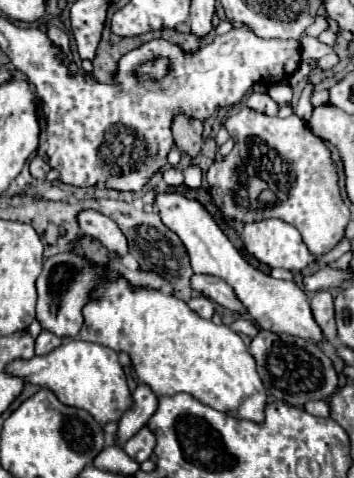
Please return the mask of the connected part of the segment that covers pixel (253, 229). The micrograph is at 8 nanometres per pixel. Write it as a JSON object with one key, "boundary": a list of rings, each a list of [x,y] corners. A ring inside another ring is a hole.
{"boundary":[[[266,219],[266,221],[260,221],[260,223],[244,225],[244,235],[242,237],[244,237],[246,251],[250,255],[254,255],[260,263],[268,265],[270,269],[280,267],[280,269],[288,269],[288,271],[302,271],[310,263],[318,261],[318,257],[312,255],[310,249],[304,245],[298,229],[280,221],[280,219]]]}

